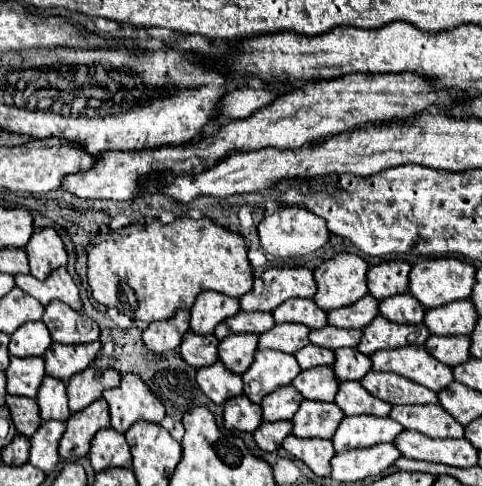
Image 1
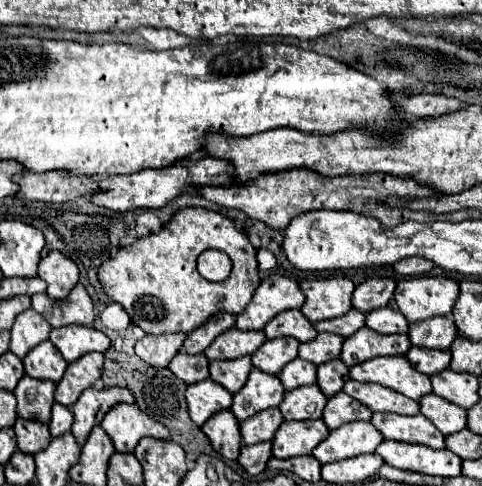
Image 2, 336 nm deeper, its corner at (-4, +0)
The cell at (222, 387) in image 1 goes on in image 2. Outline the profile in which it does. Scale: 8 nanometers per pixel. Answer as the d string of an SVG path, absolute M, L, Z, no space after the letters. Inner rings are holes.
M210 379L188 385L186 399L190 417L196 425L204 425L204 421L208 421L216 411L228 409L232 405L232 393Z

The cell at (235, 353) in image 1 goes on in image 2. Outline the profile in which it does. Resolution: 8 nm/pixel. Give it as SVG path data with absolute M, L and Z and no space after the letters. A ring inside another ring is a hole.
M250 357L240 359L216 359L210 363L210 379L224 385L230 393L236 393L246 383L246 377L252 369Z

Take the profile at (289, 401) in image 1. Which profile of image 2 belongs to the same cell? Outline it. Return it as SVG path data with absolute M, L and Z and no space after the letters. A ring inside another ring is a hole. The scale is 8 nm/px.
M278 407L256 413L256 417L250 417L248 421L240 423L242 443L252 445L252 443L262 443L262 441L272 441L274 433L278 431L282 421L284 421L284 417Z

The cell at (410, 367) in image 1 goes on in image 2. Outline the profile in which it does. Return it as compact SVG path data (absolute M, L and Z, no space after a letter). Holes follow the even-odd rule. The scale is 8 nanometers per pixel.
M404 355L376 357L366 363L358 363L356 367L350 367L350 377L364 383L380 383L414 401L420 401L432 391L430 377L416 371Z

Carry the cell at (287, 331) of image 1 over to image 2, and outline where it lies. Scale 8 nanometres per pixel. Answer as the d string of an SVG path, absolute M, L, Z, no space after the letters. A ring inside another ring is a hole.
M294 337L268 339L256 353L252 353L252 365L266 373L278 375L284 365L298 357L298 347L300 341L296 341Z

